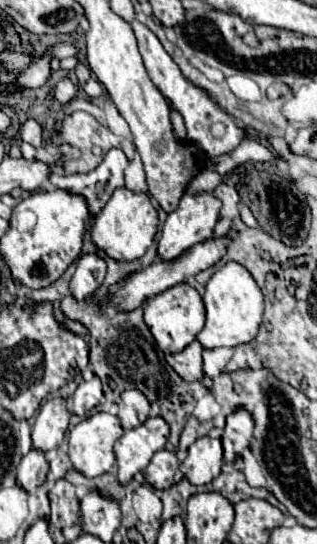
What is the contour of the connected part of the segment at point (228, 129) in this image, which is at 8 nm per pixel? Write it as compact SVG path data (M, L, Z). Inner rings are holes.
M137 19L131 21L133 33L137 37L139 43L139 53L143 57L145 69L151 77L151 81L157 85L157 89L161 89L161 93L173 103L173 107L183 115L185 125L187 125L187 139L195 141L201 145L201 149L209 155L209 157L217 157L217 155L225 155L231 153L243 139L245 139L245 131L239 129L233 119L219 109L219 105L199 87L195 87L191 81L187 81L181 73L181 69L177 67L177 63L171 59L171 55L163 49L161 41L153 35L153 31L149 27L145 27L143 23L139 23Z

